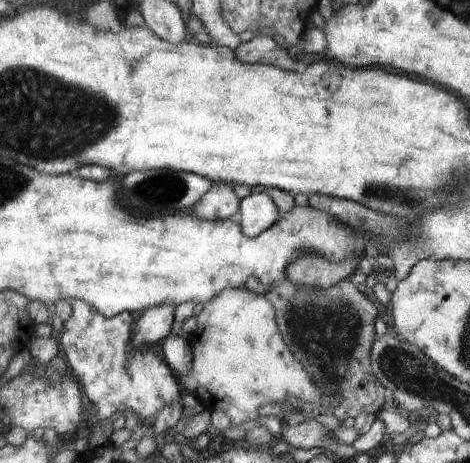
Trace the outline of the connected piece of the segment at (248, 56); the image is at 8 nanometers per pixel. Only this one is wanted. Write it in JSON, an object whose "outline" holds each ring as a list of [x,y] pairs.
{"outline":[[[260,35],[233,51],[242,64],[267,64],[286,72],[295,72],[295,60],[285,49],[280,49],[272,37]]]}

